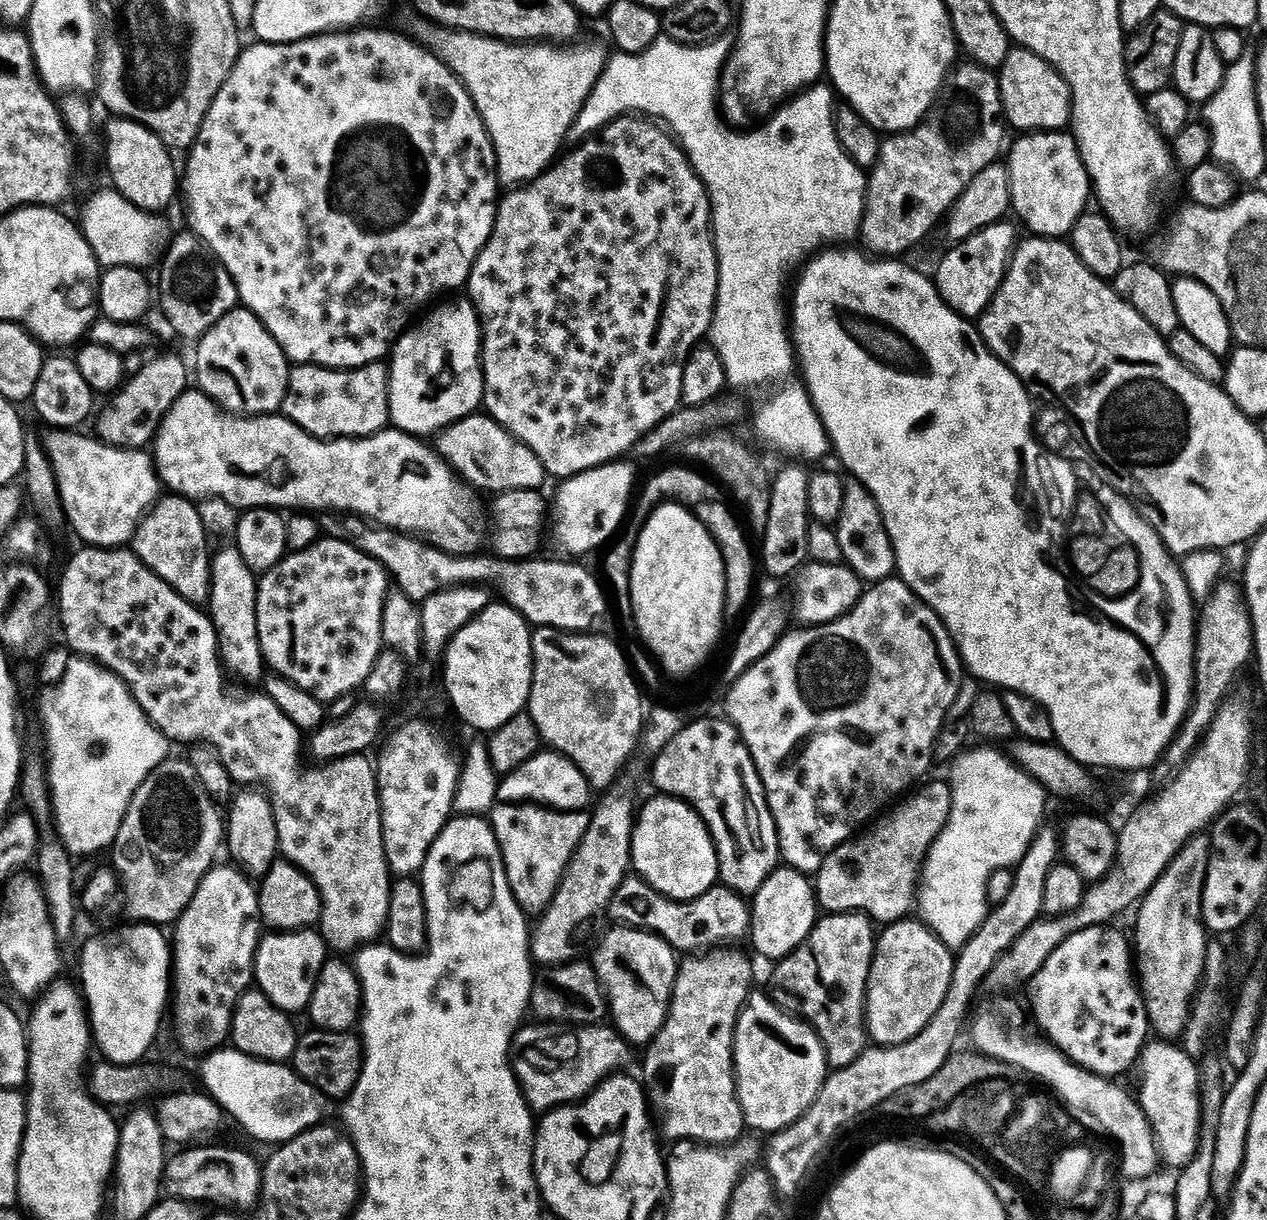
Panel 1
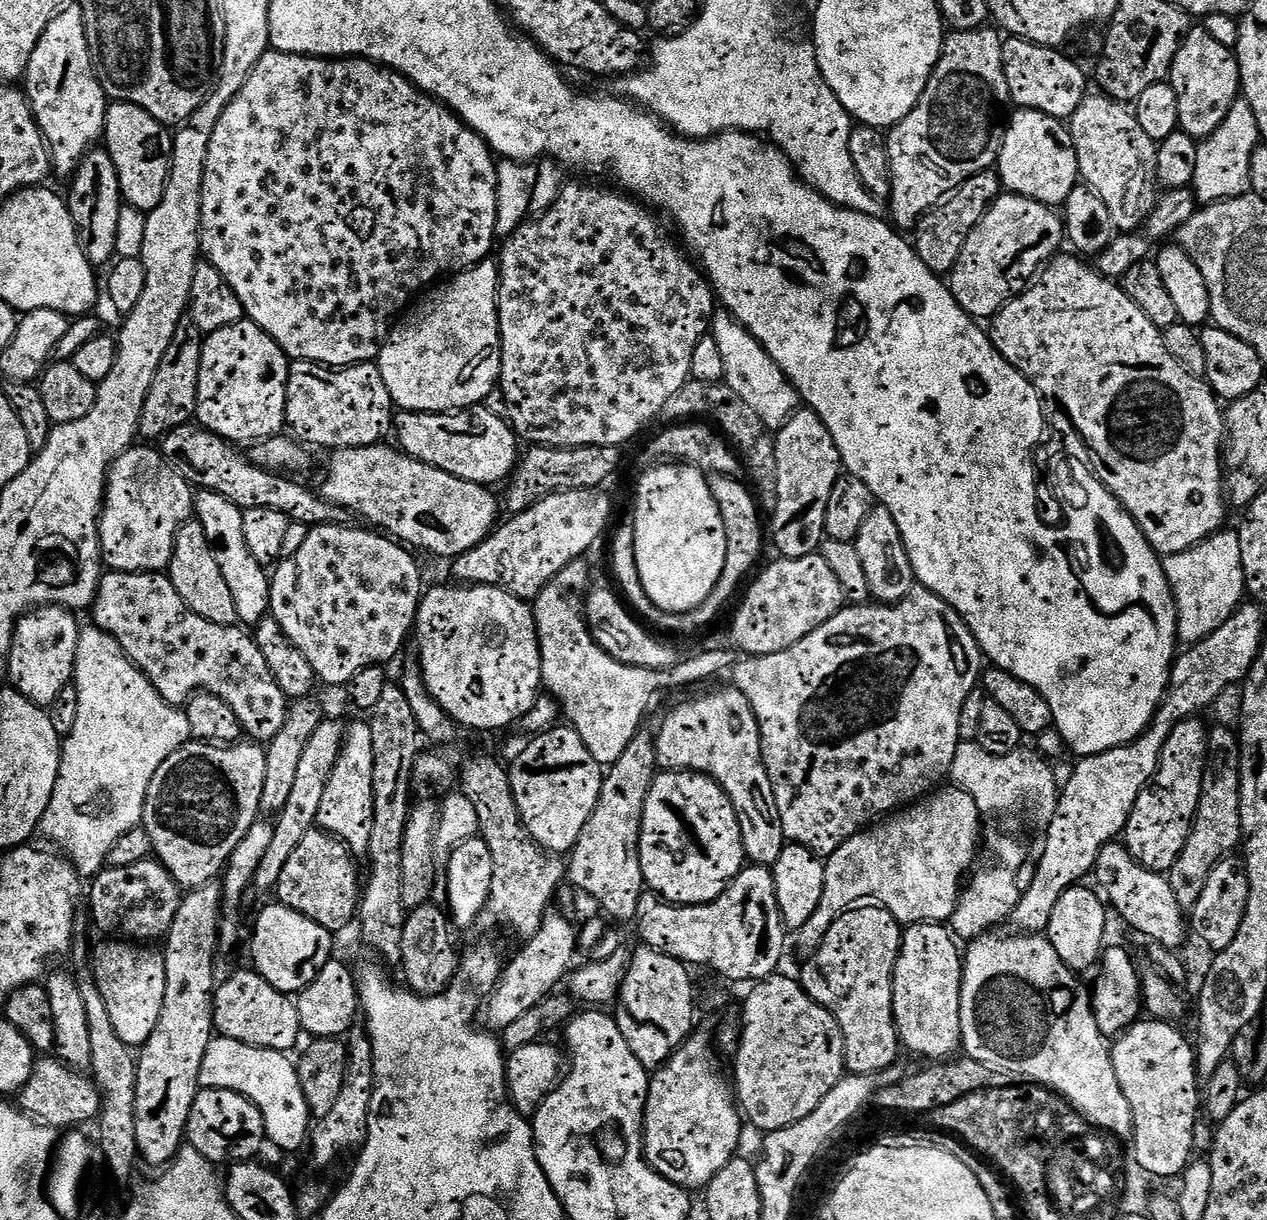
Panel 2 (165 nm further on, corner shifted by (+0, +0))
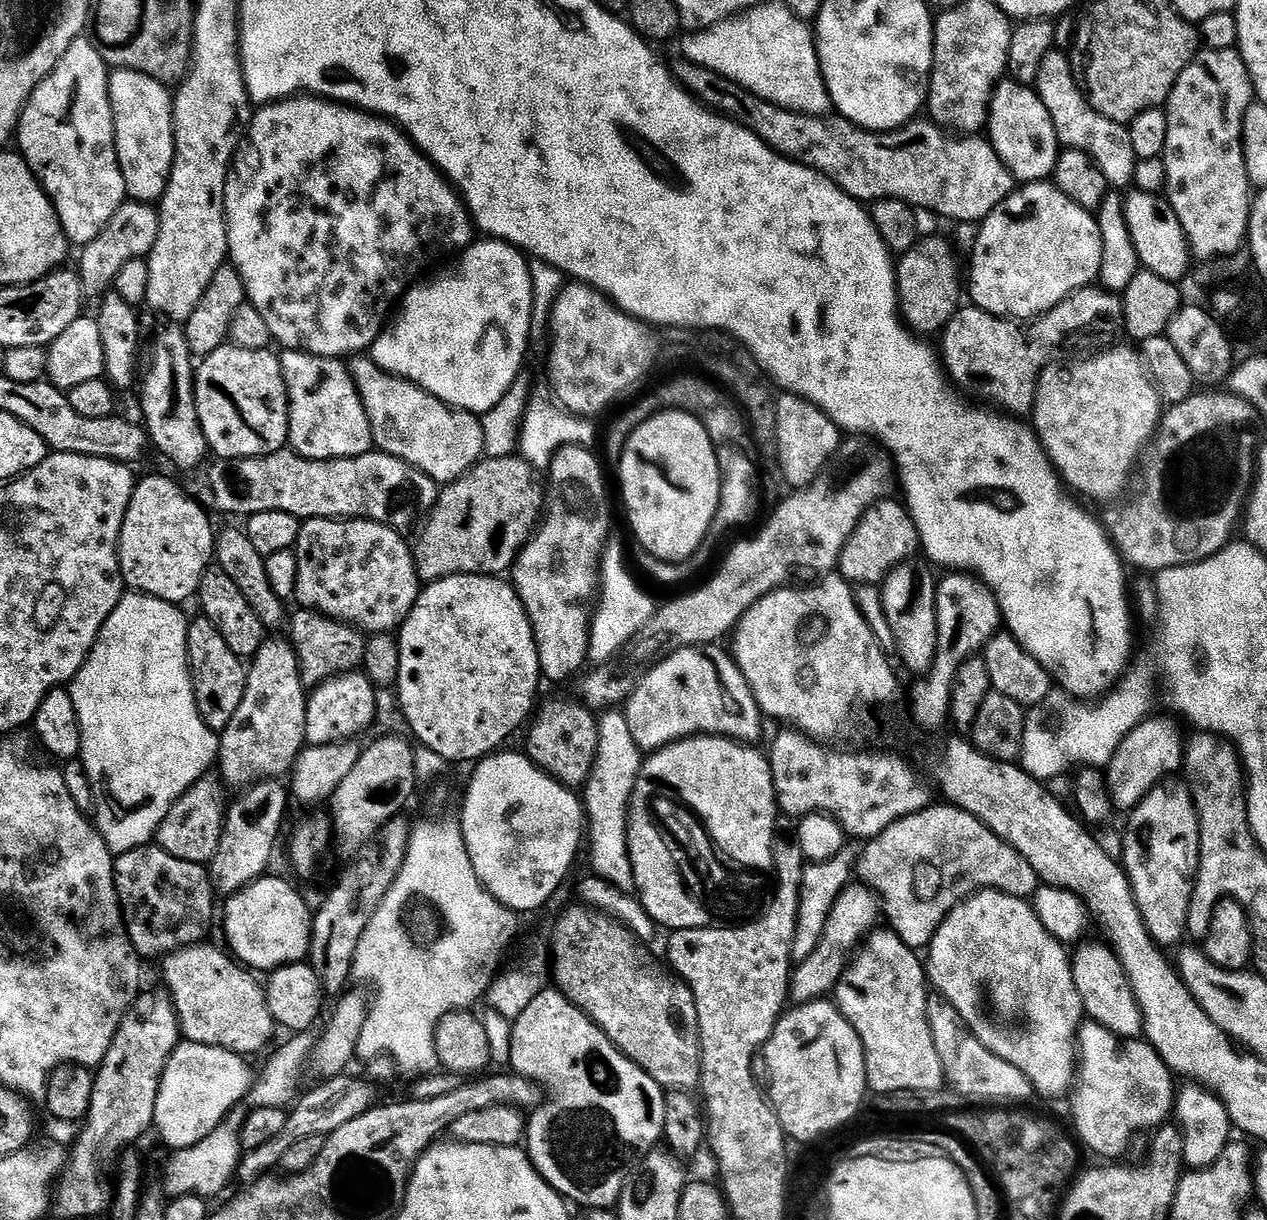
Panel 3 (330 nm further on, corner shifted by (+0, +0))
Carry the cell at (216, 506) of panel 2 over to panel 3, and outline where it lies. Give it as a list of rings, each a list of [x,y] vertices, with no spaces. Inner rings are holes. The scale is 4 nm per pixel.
[[[164,322],[156,332],[156,341],[152,344],[152,369],[144,376],[140,408],[144,411],[142,424],[151,447],[156,447],[172,463],[180,468],[196,468],[210,456],[196,409],[194,357],[188,349],[187,334],[179,323]]]

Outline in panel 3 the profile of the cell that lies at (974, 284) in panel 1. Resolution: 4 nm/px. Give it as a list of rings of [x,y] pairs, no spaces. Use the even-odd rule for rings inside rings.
[[[1024,182],[1019,185],[1006,199],[1003,207],[1016,208],[1016,212],[1004,212],[997,210],[991,212],[984,220],[979,221],[978,229],[980,233],[976,236],[976,241],[972,244],[972,261],[966,264],[966,292],[972,295],[971,303],[988,311],[992,315],[1007,317],[1011,321],[1028,322],[1035,317],[1040,317],[1044,312],[1050,311],[1057,306],[1068,295],[1080,288],[1091,285],[1099,277],[1100,267],[1102,266],[1102,234],[1099,233],[1099,222],[1097,217],[1091,212],[1087,212],[1078,202],[1070,202],[1062,190],[1058,190],[1052,182]]]

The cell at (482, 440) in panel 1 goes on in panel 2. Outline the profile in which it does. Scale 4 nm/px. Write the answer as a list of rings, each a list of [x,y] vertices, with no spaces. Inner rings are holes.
[[[473,404],[471,408],[455,412],[400,410],[394,416],[394,436],[395,432],[404,455],[413,456],[438,470],[446,470],[446,474],[454,474],[454,478],[462,478],[466,482],[494,486],[492,484],[499,480],[507,481],[518,463],[517,433],[510,427],[509,421],[507,424],[484,404]]]

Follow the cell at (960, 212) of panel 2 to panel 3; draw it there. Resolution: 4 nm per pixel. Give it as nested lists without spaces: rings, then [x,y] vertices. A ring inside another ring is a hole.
[[[940,236],[917,239],[909,252],[895,261],[896,292],[900,296],[900,314],[917,334],[939,333],[962,307],[962,268],[956,265],[952,248]]]

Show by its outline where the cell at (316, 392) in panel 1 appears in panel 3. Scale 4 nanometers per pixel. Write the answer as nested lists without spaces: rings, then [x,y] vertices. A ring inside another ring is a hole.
[[[284,350],[279,353],[282,378],[288,391],[288,444],[291,451],[311,460],[354,458],[373,451],[370,418],[356,389],[349,365],[343,359],[315,356],[309,352]]]

